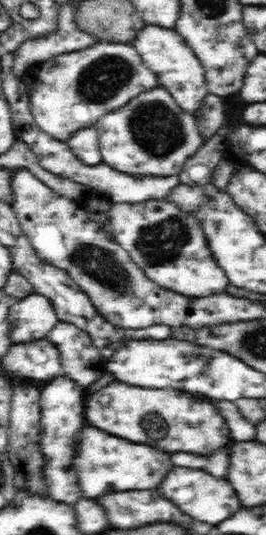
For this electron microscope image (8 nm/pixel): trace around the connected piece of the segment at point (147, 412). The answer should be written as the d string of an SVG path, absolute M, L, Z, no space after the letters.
M114 382L88 398L86 416L90 426L104 430L112 436L126 438L130 442L144 442L160 446L168 452L210 454L230 442L231 434L225 420L210 406L198 404L176 390L138 388L124 382Z

